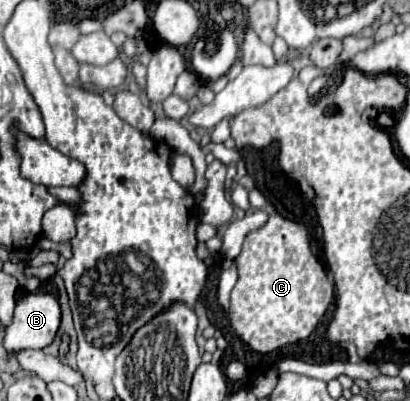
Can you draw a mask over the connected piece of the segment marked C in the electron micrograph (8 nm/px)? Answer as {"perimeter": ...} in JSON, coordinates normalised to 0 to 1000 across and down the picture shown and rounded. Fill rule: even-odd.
{"perimeter":[[[663,531],[644,566],[600,586],[580,641],[541,656],[580,671],[580,701],[561,736],[566,820],[629,880],[746,845],[815,751],[815,706],[761,636],[746,566],[678,531]]]}

